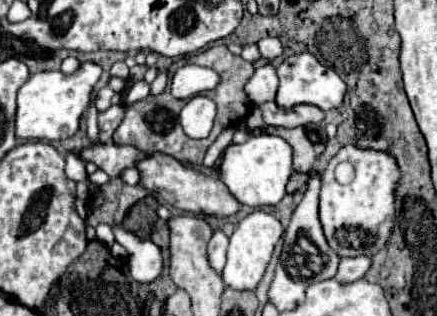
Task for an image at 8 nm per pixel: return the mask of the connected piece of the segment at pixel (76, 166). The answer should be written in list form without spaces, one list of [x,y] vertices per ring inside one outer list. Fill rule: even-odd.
[[[69,152],[67,154],[67,166],[65,166],[65,172],[71,180],[75,182],[89,182],[89,176],[85,174],[85,162],[79,160],[75,156],[75,152]]]

